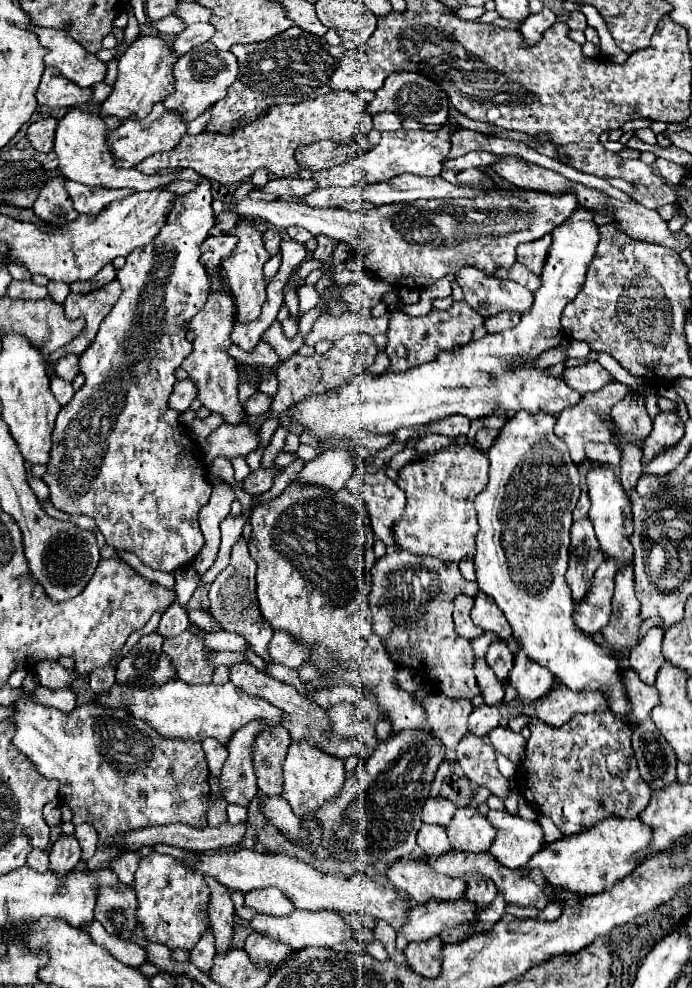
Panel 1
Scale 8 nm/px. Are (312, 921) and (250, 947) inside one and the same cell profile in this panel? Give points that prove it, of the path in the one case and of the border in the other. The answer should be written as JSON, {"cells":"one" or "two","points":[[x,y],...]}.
{"cells":"two","points":[[254,931],[276,938],[280,943],[289,945],[290,949],[294,951]]}

